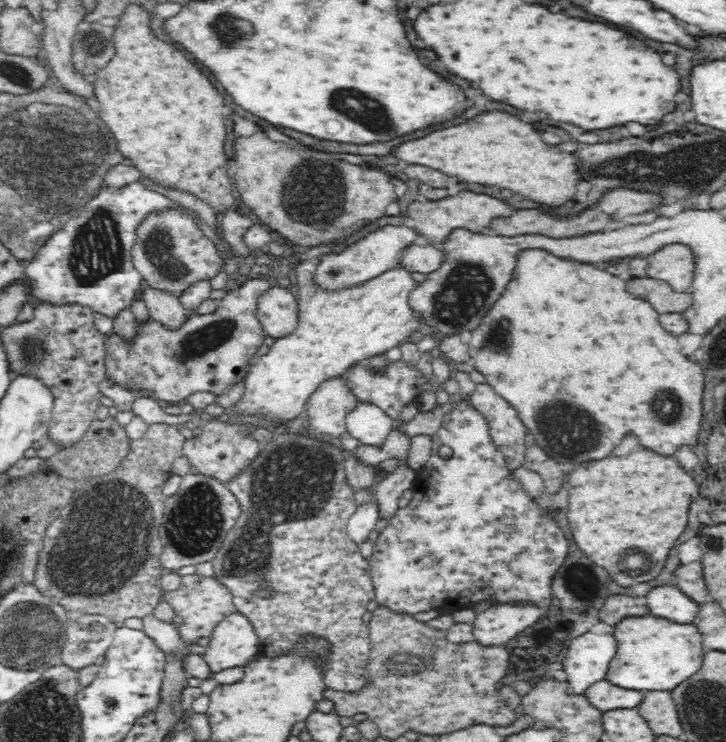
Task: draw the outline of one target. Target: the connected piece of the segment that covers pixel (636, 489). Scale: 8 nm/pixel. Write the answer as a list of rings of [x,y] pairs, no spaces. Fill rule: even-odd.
[[[626,436],[622,444],[602,462],[576,466],[568,476],[568,508],[566,520],[578,550],[598,568],[606,570],[618,587],[631,588],[636,584],[656,580],[688,526],[690,504],[698,498],[698,486],[672,458],[654,456],[640,448],[636,436]]]

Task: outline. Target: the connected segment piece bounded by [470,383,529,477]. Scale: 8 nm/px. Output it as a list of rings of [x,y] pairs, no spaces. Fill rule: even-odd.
[[[490,383],[477,384],[470,398],[471,407],[484,417],[492,445],[496,447],[496,450],[505,459],[505,467],[512,477],[518,468],[524,467],[524,450],[526,450],[526,440],[529,434],[526,423],[522,421],[518,409],[510,401],[503,399]]]

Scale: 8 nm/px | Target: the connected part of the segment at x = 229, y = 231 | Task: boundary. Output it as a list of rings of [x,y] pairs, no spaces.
[[[237,210],[228,212],[228,214],[223,216],[219,228],[221,228],[222,238],[226,242],[226,246],[228,246],[227,248],[229,248],[228,250],[230,250],[232,256],[246,258],[250,254],[251,250],[244,242],[244,234],[252,226],[251,220],[238,213]]]

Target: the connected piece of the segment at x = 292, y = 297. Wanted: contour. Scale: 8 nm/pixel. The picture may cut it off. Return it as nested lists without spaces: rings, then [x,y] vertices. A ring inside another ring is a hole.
[[[274,287],[258,302],[257,318],[265,337],[282,339],[298,329],[298,297],[293,288]]]

